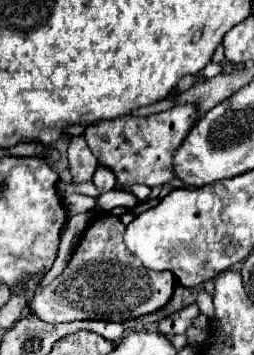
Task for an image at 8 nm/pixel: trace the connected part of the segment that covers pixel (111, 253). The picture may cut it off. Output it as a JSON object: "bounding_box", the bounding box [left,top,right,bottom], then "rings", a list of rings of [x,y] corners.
{"bounding_box":[28,214,176,324],"rings":[[[114,214],[94,218],[80,238],[64,272],[48,286],[36,288],[34,298],[28,302],[30,314],[48,324],[74,320],[126,322],[166,306],[172,298],[176,278],[172,272],[154,272],[144,268],[124,246],[124,230],[126,226]]]}

